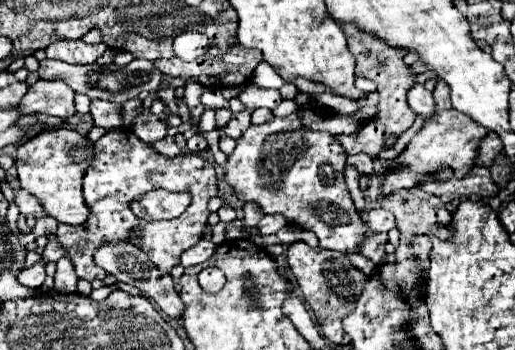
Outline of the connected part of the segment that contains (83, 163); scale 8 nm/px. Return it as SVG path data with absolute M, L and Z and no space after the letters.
M66 127L44 129L18 147L16 169L20 185L40 201L50 217L58 219L60 223L82 225L90 217L90 209L86 207L82 195L82 177L92 157L94 143L90 143L88 137L82 137L80 133Z

